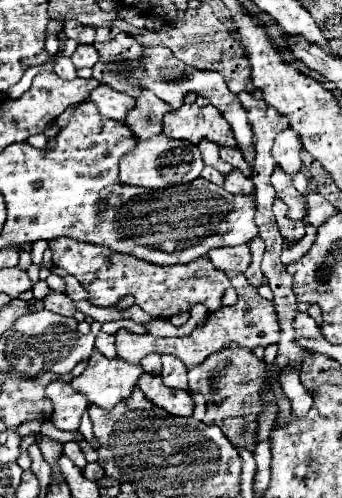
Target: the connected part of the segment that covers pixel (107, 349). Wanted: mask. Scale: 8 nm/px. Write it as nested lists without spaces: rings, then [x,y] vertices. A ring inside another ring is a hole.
[[[100,331],[95,339],[95,346],[107,358],[116,357],[115,336]]]

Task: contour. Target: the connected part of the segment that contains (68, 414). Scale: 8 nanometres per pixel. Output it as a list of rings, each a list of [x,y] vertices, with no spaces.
[[[55,380],[53,384],[49,384],[47,396],[53,402],[51,422],[59,430],[79,430],[81,416],[87,410],[89,400],[83,394],[75,392],[65,380]]]

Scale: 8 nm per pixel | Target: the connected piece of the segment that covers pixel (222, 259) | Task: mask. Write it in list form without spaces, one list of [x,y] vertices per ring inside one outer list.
[[[241,244],[235,248],[215,248],[209,252],[209,258],[213,266],[223,272],[245,272],[251,264],[249,244]]]

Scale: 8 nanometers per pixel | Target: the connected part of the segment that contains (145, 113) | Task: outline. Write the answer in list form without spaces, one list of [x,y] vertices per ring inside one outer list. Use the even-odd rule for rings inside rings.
[[[143,90],[137,98],[137,106],[127,116],[127,126],[139,140],[147,140],[155,134],[161,134],[163,117],[173,108],[157,98],[151,90]]]

